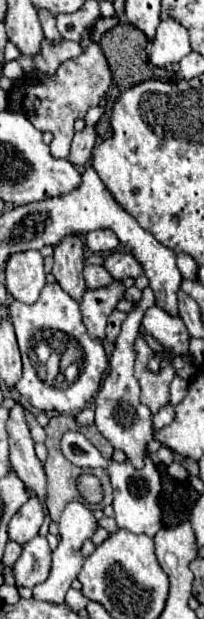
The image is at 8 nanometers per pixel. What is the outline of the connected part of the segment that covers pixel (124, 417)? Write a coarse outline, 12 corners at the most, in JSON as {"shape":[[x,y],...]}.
{"shape":[[143,290],[121,324],[109,374],[95,398],[95,426],[139,468],[153,416],[139,402],[133,344],[143,312]]}

